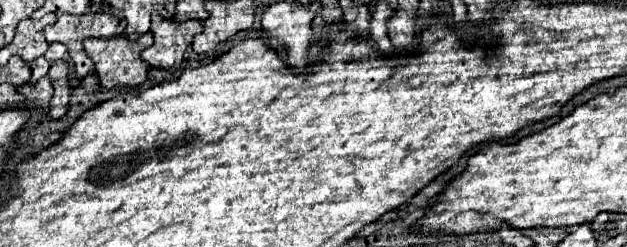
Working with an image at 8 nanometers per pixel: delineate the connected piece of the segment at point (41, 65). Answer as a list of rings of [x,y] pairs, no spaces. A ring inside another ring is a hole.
[[[40,56],[40,58],[36,58],[34,62],[30,62],[30,68],[32,68],[32,78],[30,78],[30,82],[36,82],[36,80],[40,80],[42,76],[48,74],[50,64],[48,64],[48,60],[46,60],[44,56]]]

